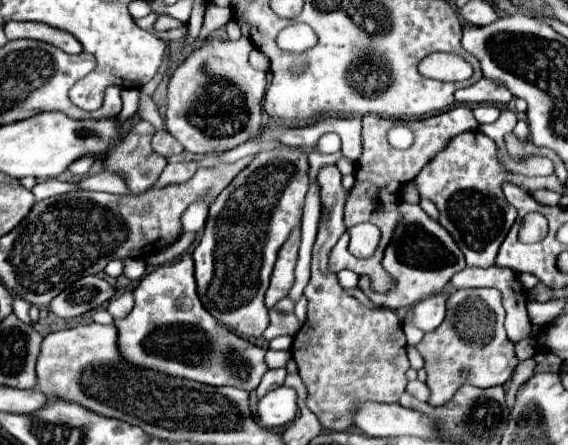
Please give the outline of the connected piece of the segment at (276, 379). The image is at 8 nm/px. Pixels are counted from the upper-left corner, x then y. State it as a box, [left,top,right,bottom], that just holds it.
[258,369,286,397]

